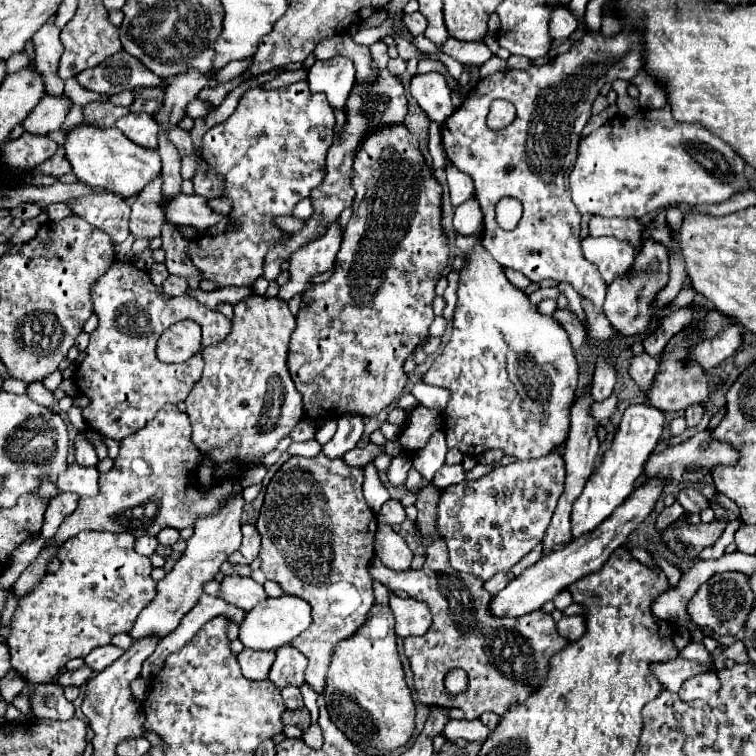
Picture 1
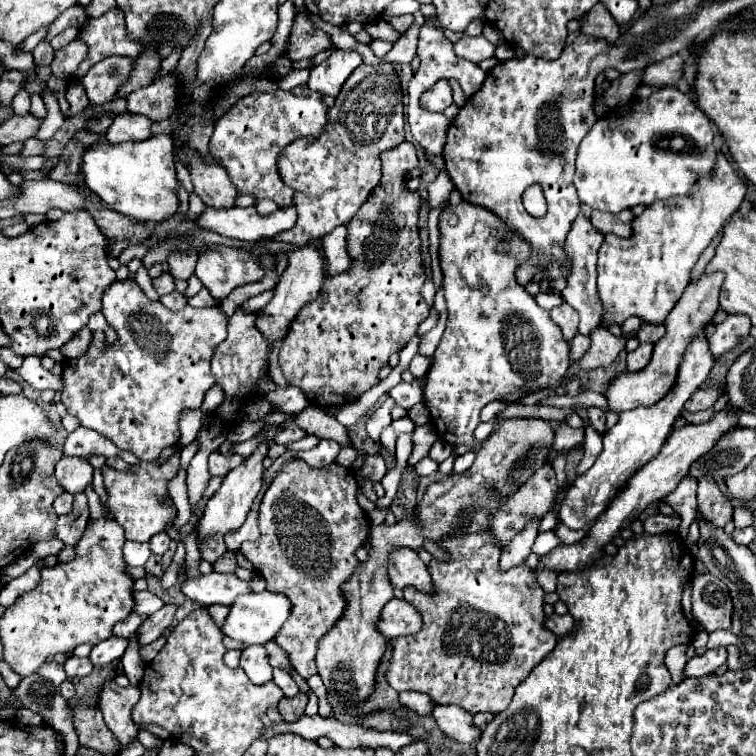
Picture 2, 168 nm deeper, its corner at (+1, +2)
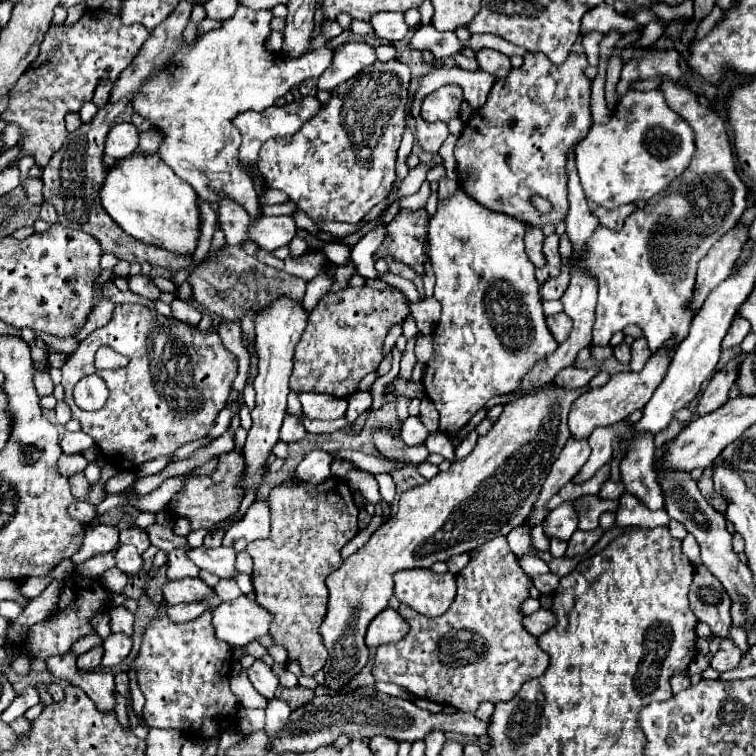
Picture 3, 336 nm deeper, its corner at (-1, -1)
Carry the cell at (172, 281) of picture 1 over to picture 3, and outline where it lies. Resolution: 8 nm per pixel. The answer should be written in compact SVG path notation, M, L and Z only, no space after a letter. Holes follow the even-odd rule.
M141 273L129 277L129 289L131 289L133 293L141 295L141 297L151 299L151 301L155 301L155 299L161 295L161 291L153 285L153 281L151 281L147 275L141 275Z

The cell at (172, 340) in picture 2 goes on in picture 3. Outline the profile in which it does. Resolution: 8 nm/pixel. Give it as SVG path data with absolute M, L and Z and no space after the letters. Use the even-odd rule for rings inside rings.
M115 305L113 317L107 325L101 329L95 329L85 341L79 343L79 347L69 355L67 363L63 365L63 389L65 389L65 401L73 411L73 419L81 423L81 429L95 439L95 445L103 453L103 457L113 463L115 467L123 471L135 471L141 463L155 459L159 455L171 457L181 445L201 439L209 435L215 417L219 411L227 405L231 383L237 377L237 357L227 351L215 331L201 333L197 327L189 327L187 323L181 323L177 319L161 317L141 305ZM99 347L111 347L113 351L127 355L131 361L123 369L105 369L99 371L93 365L93 357ZM91 373L99 373L109 389L109 399L103 409L95 413L87 413L79 409L71 397L71 391L75 383Z

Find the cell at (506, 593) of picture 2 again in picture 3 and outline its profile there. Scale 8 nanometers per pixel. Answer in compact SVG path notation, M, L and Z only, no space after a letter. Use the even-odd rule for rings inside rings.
M499 537L485 543L471 555L469 565L457 573L457 595L445 615L429 619L411 611L411 607L399 607L399 615L409 623L409 633L401 641L383 645L375 651L375 665L371 671L375 681L395 683L415 697L453 705L465 713L475 713L481 701L509 701L525 681L543 675L549 665L549 655L539 649L537 639L521 625L523 615L519 605L529 597L529 587L531 579L519 567L517 557L507 547L507 539Z

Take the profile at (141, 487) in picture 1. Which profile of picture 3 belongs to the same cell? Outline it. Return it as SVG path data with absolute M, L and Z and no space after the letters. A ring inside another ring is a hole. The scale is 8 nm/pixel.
M127 527L125 531L121 531L121 539L119 539L119 541L121 541L121 543L131 543L131 545L135 545L139 553L145 553L147 547L151 545L147 533L145 533L143 529L139 529L139 527Z

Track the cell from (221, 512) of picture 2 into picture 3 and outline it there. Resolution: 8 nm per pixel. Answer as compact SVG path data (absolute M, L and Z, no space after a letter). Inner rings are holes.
M279 299L271 311L263 311L263 315L255 317L255 329L257 329L257 343L255 351L259 357L259 373L253 381L257 391L257 407L253 409L253 427L247 435L247 443L243 447L243 455L247 459L247 471L243 479L245 489L253 489L261 485L263 477L263 463L271 455L271 447L279 441L279 427L285 417L287 409L287 395L289 395L289 377L293 367L293 349L299 343L305 325L307 325L309 313L295 303L287 303L287 299Z

